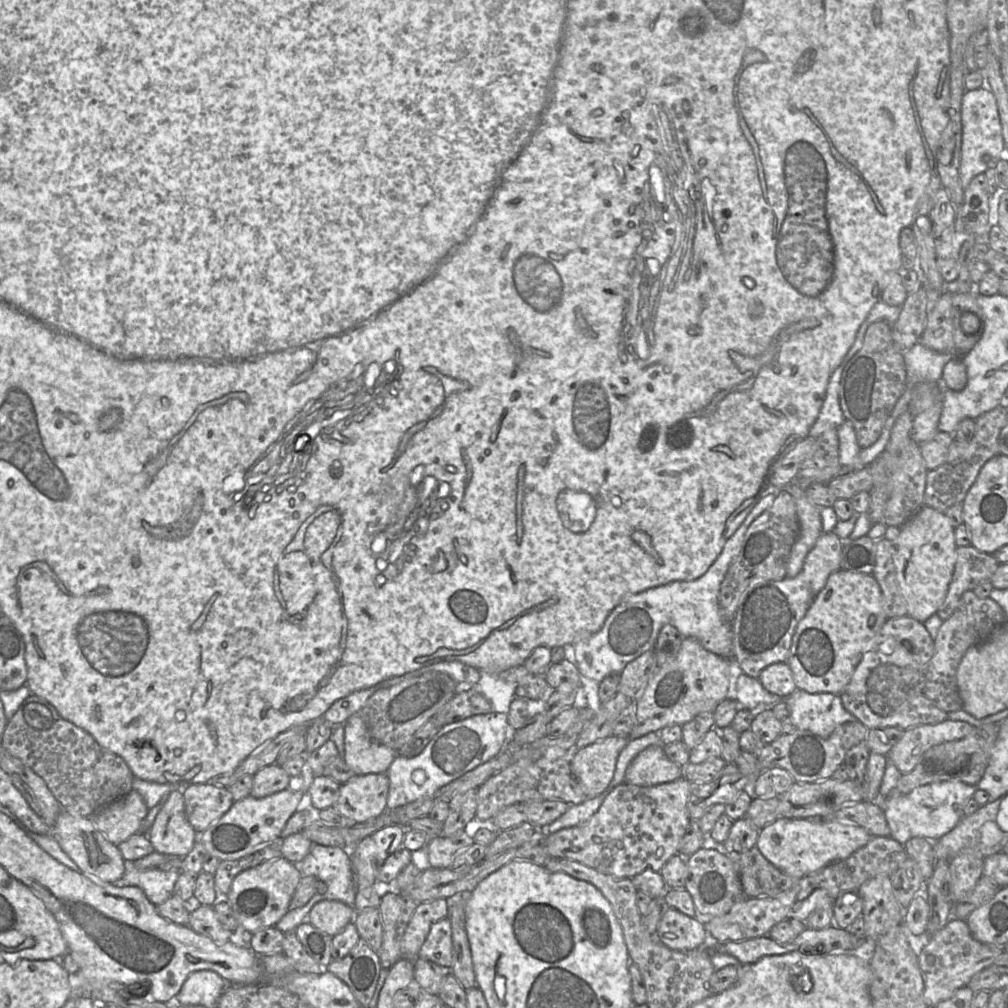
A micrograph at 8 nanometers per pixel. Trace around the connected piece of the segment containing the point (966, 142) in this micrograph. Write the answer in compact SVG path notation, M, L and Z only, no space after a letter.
M984 86L975 90L965 91L961 106L962 143L960 153L959 176L963 189L980 173L1005 156L1005 142L998 106L994 94Z

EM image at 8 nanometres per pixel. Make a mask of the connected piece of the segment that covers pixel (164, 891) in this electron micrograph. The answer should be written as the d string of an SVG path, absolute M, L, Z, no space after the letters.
M125 860L124 874L113 884L117 887L137 886L143 890L148 900L157 906L173 896L174 885L180 873L181 870L138 870L134 861Z

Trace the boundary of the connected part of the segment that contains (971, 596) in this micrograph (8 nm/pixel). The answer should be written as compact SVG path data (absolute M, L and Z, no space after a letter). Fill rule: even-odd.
M966 591L954 613L943 621L933 640L922 622L910 616L888 618L876 639L863 654L850 682L840 695L844 708L865 727L893 727L907 730L924 724L938 724L948 718L948 713L963 708L957 684L957 669L967 650L986 641L1007 621L1002 607L990 597L979 598L973 591Z

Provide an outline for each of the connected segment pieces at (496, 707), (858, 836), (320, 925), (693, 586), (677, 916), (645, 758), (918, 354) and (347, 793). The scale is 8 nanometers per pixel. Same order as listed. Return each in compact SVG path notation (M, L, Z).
M480 672L478 683L463 688L470 688L482 694L496 713L508 714L511 702L516 698L514 683L501 679L498 675Z
M778 818L760 830L756 847L782 872L802 878L831 863L848 858L870 839L871 836L862 827L841 823L835 819Z
M322 900L310 910L307 921L316 928L335 936L354 921L356 910L339 900Z
M768 490L758 499L740 526L727 539L719 556L701 577L692 581L670 582L627 596L610 612L598 632L577 641L574 650L580 675L601 682L610 675L621 674L628 663L646 651L653 650L659 631L666 624L676 627L683 638L697 639L706 650L734 664L732 626L720 615L720 586L731 561L741 548L748 527L773 504L775 492Z
M668 908L660 918L656 939L670 949L689 951L704 946L708 935L704 924L697 918Z
M663 745L642 751L627 768L624 783L646 787L681 778L682 767L666 757Z
M916 343L904 352L907 371L907 388L921 382L941 382L944 366L952 359L950 353L934 351Z
M386 773L355 775L340 786L339 797L333 807L343 816L363 823L381 815L387 809L389 778Z

